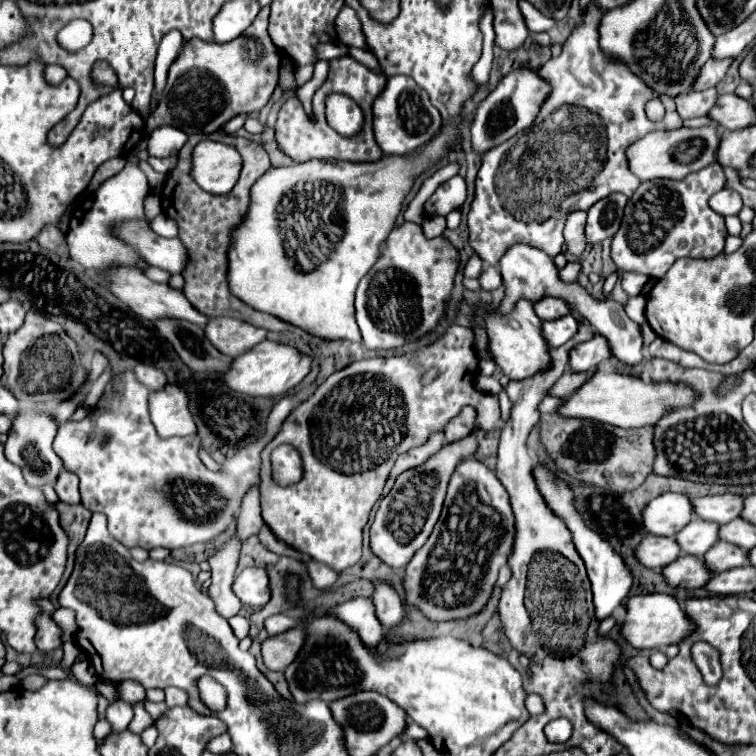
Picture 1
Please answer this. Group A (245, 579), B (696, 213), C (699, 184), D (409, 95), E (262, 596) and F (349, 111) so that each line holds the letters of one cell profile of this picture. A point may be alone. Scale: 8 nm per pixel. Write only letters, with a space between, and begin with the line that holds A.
A E
B C
D
F

